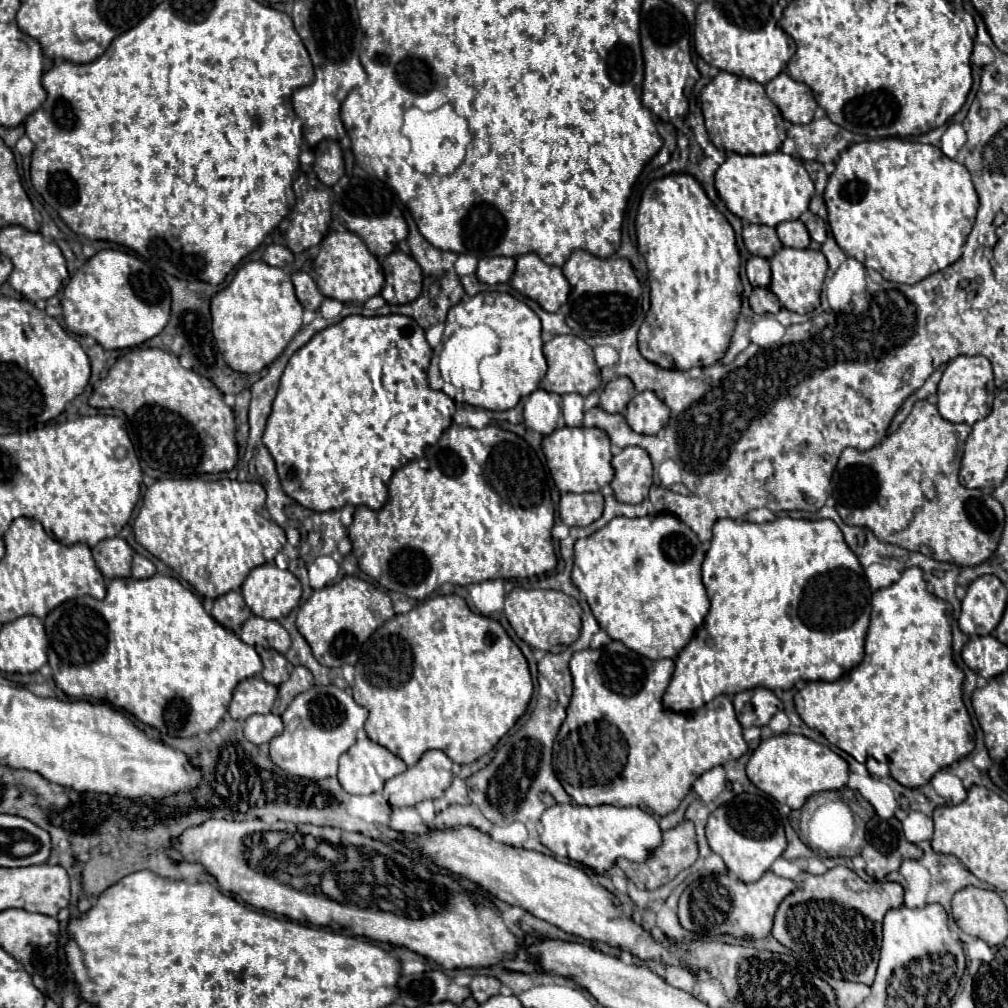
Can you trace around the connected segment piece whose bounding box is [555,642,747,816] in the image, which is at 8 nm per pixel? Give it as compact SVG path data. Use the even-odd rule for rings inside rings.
M609 642L603 648L587 648L587 650L579 650L571 656L571 676L573 678L573 692L571 702L567 706L567 718L559 730L559 736L563 740L555 740L555 770L559 780L563 782L565 792L577 802L577 804L585 804L585 806L599 806L599 804L613 804L613 806L637 806L649 814L655 816L663 816L673 812L679 802L685 798L685 794L691 790L693 782L707 770L711 770L713 766L719 764L727 764L729 760L737 760L747 752L747 742L743 740L741 734L741 724L737 722L733 704L729 698L725 696L717 696L715 700L711 700L709 704L701 706L698 710L689 712L673 712L665 710L662 704L662 698L665 693L669 681L674 672L674 661L669 658L663 660L649 660L645 656L639 656L637 652L629 650L625 644L621 642ZM597 720L607 720L611 724L589 724L589 722L597 722ZM581 724L589 724L587 734L585 734L585 746L591 750L597 750L597 760L621 760L625 758L627 746L629 746L629 756L627 756L627 764L623 768L623 774L615 780L615 782L607 782L603 786L583 786L579 782L579 778L575 780L575 786L569 784L569 780L565 782L561 776L561 758L573 760L575 766L575 752L573 752L573 742L571 742L571 730L577 730Z

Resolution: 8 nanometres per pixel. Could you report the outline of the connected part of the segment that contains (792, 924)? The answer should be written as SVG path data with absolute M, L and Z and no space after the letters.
M835 866L821 876L801 872L795 884L797 888L783 898L775 912L771 934L803 960L827 970L835 980L873 984L881 948L881 922L889 908L903 906L901 884L869 884L847 866Z

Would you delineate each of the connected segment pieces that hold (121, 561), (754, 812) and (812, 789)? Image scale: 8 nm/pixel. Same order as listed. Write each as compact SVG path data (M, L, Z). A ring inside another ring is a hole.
M123 538L101 540L91 552L105 578L127 578L131 574L133 548Z
M739 794L731 802L715 808L709 816L705 832L711 850L719 854L727 868L743 882L759 880L787 846L777 808L773 806L771 798L761 794Z
M777 734L763 740L747 762L747 778L765 794L797 810L805 800L821 790L839 790L847 784L849 766L829 746L817 744L801 734Z

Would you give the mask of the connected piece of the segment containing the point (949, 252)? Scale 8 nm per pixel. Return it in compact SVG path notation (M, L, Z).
M899 137L880 138L877 140L867 140L867 142L859 142L859 144L853 144L849 150L845 150L841 156L839 156L839 162L835 164L835 172L829 176L829 182L827 182L827 188L825 188L825 206L827 206L827 220L829 220L829 226L831 226L831 234L835 238L835 242L853 258L857 258L861 264L865 264L867 268L877 268L877 272L885 278L885 280L891 280L891 282L899 282L899 284L917 284L921 282L923 278L927 278L929 274L933 272L939 272L943 268L947 268L949 264L957 262L961 258L961 248L971 232L971 226L975 222L975 214L977 214L977 194L975 194L975 188L973 188L973 182L971 182L971 176L967 172L965 166L957 164L955 160L947 158L937 146L931 146L931 144L919 144L917 141L911 141Z

